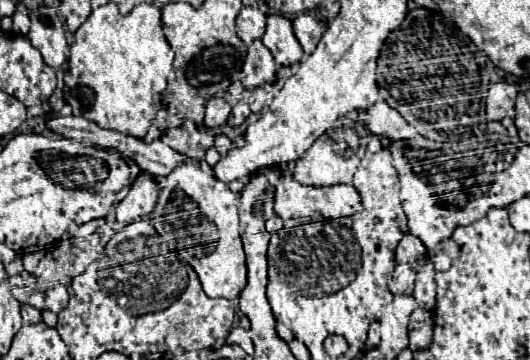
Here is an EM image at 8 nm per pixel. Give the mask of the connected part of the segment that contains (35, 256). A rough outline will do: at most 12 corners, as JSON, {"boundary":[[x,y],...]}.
{"boundary":[[44,250],[24,254],[25,271],[33,272],[44,256]]}

